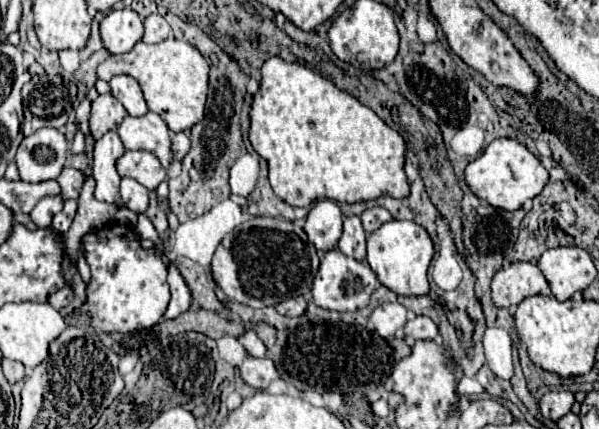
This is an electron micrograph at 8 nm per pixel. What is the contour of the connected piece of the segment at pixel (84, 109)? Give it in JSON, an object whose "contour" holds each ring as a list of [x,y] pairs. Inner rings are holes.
{"contour":[[[82,99],[80,105],[76,107],[76,119],[80,123],[80,129],[84,135],[88,135],[88,115],[90,115],[90,101]]]}

